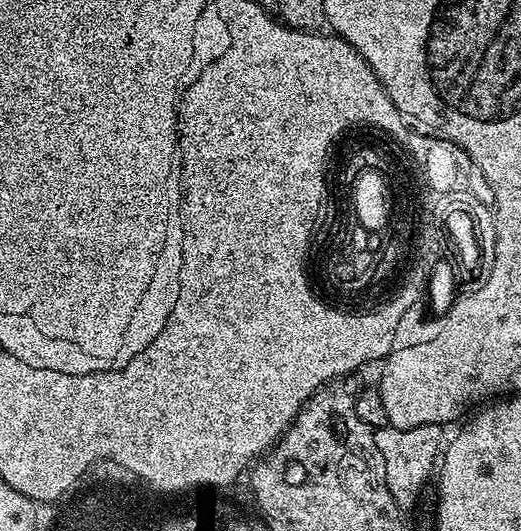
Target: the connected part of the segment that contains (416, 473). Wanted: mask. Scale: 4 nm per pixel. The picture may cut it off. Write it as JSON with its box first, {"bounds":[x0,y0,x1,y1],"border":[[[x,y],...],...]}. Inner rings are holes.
{"bounds":[374,424,444,510],"border":[[[441,424],[416,426],[412,430],[400,430],[389,426],[374,429],[376,450],[380,450],[381,456],[384,457],[384,478],[388,482],[388,490],[392,490],[392,498],[398,508],[409,510],[416,507],[426,483],[429,480],[431,483],[432,473],[444,446],[442,432],[444,428]]]}

